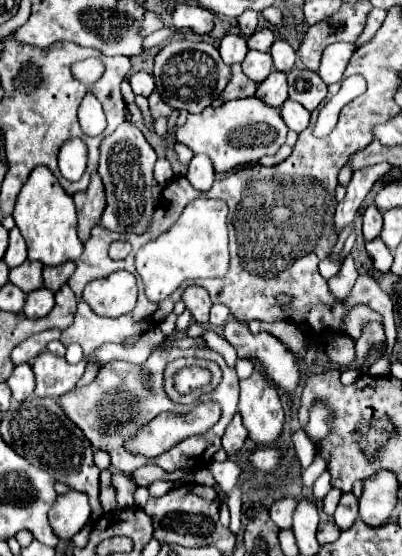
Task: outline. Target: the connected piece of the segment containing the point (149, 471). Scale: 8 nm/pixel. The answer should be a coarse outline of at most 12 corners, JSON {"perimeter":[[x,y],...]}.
{"perimeter":[[146,465],[130,473],[138,485],[150,485],[158,479],[192,481],[190,471],[164,473],[156,465]]}

